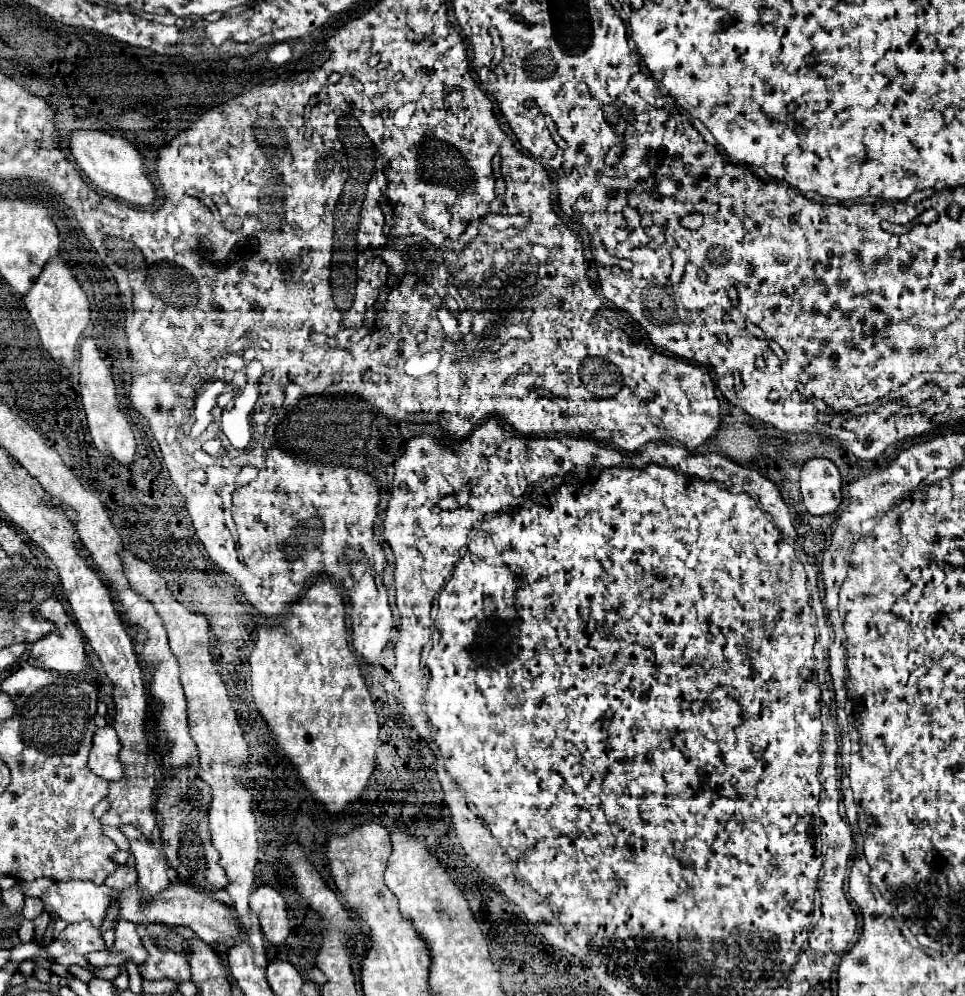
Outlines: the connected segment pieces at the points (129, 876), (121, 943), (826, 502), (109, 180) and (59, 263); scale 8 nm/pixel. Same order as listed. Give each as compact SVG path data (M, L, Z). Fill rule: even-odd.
M127 864L115 868L115 872L111 872L105 880L105 884L111 886L113 890L125 890L127 886L133 886L135 882L137 882L137 870Z
M119 922L119 924L115 926L115 938L117 938L117 940L115 940L111 952L123 954L125 960L135 962L137 966L147 960L147 950L143 948L141 938L139 938L133 922Z
M811 458L801 468L801 496L809 514L823 516L841 504L841 476L827 458Z
M77 130L71 132L71 154L77 166L87 174L91 184L95 184L97 188L135 206L151 206L157 200L157 190L149 178L149 170L143 162L143 154L137 148L137 144L129 142L127 138L105 134L105 132Z
M59 256L51 258L43 272L39 274L39 278L35 280L33 288L25 294L23 298L25 308L29 312L29 316L33 318L41 344L47 352L51 352L53 356L57 354L67 354L67 344L69 344L69 352L73 350L73 354L77 352L77 342L83 334L83 330L89 324L89 300L87 294L83 292L83 288L79 286L77 278L73 276L69 264L65 260L61 260ZM65 348L65 350L63 350Z

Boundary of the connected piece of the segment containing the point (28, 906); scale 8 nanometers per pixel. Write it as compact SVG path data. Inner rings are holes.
M26 897L22 910L23 917L29 920L34 920L42 912L40 904L43 904L40 899Z

